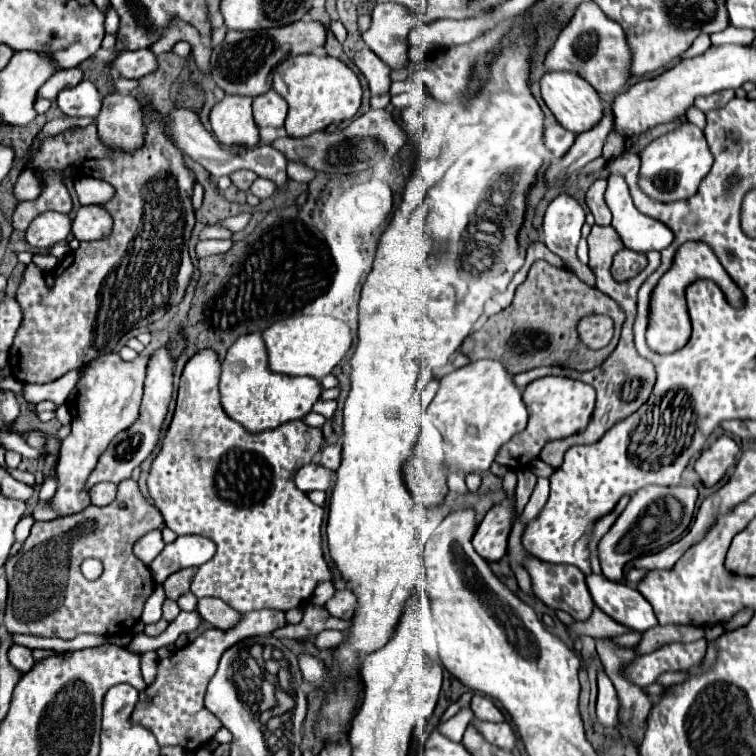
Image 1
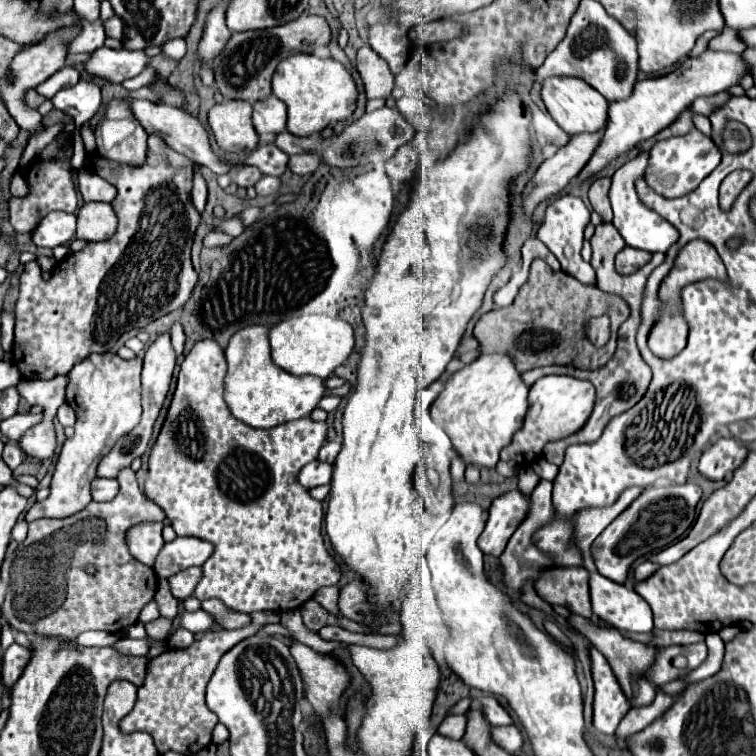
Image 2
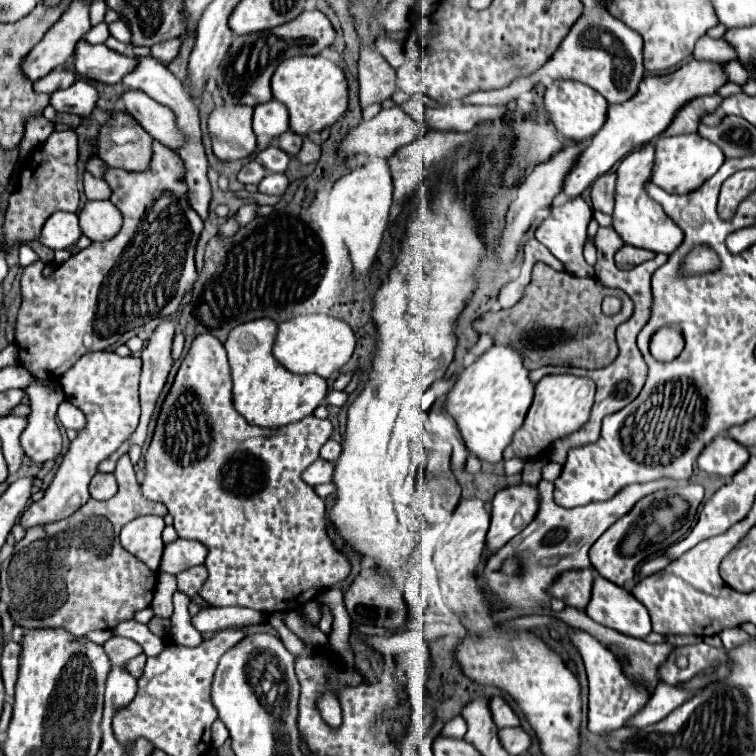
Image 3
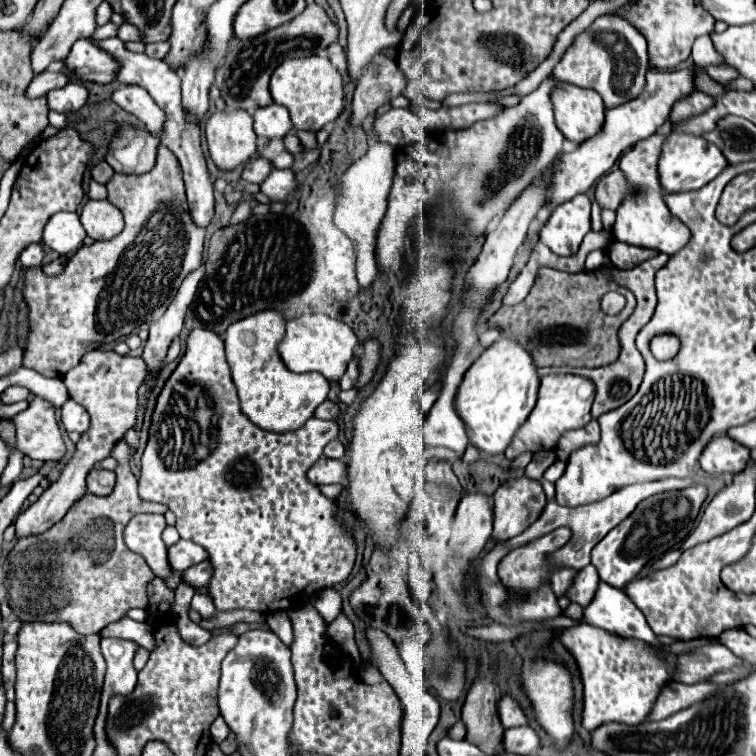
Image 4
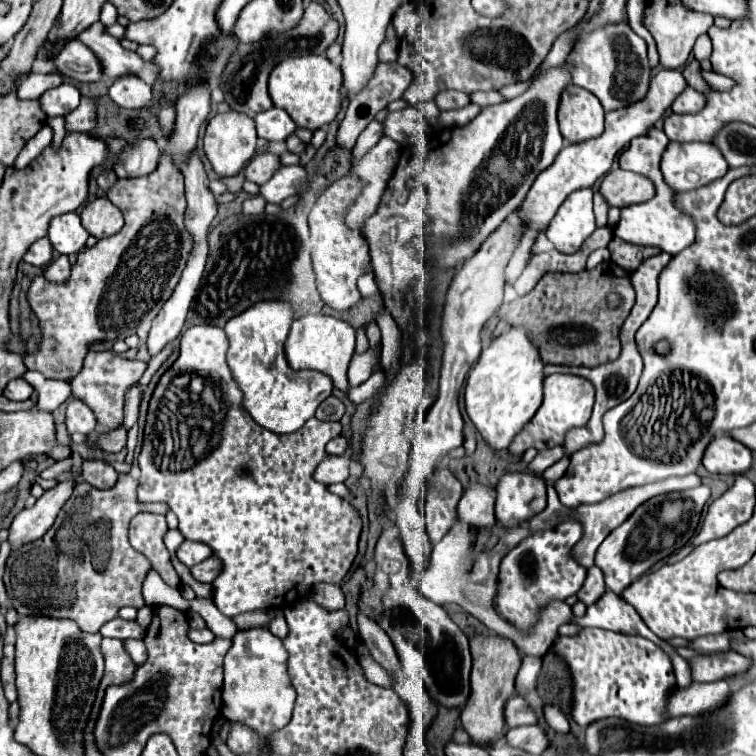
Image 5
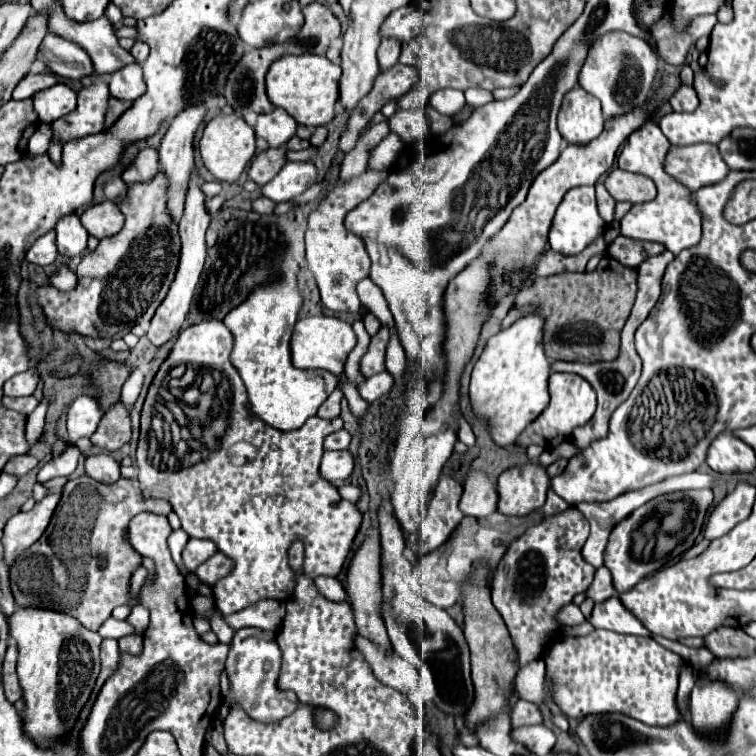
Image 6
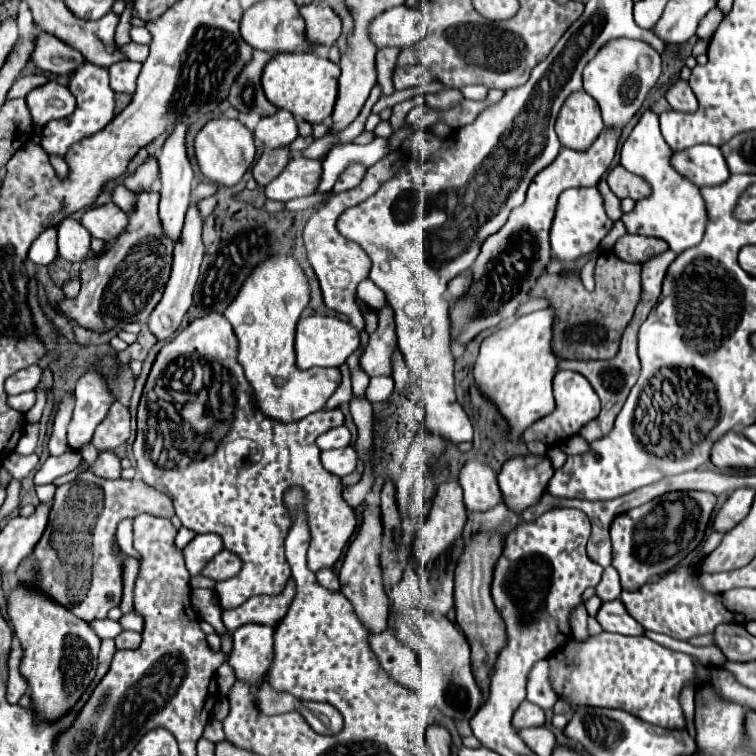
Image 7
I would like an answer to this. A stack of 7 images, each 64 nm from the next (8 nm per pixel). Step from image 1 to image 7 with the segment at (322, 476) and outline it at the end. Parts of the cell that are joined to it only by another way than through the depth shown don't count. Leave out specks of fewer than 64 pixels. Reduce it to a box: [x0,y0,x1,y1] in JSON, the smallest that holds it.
[322,446,358,478]

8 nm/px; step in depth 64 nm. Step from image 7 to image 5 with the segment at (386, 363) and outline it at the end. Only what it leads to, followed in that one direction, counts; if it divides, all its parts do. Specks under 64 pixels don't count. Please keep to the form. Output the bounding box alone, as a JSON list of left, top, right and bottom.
[348,350,376,388]

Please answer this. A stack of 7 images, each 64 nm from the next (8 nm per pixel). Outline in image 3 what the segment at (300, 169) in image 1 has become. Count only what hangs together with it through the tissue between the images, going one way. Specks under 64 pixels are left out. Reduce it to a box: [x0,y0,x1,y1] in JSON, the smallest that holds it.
[296,136,320,164]

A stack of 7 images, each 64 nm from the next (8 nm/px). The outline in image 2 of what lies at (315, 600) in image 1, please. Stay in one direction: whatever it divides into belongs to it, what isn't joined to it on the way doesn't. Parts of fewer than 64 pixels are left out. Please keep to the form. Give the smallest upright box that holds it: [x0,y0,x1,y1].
[314,586,340,616]

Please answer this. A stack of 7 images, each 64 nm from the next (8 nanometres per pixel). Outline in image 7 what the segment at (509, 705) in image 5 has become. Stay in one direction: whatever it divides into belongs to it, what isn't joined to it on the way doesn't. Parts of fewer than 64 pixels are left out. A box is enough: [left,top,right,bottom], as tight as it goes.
[512,700,544,728]

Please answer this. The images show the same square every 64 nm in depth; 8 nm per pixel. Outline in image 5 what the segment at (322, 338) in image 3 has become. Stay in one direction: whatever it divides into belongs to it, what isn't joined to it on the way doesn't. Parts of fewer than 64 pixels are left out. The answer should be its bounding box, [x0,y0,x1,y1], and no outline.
[284,316,356,392]

